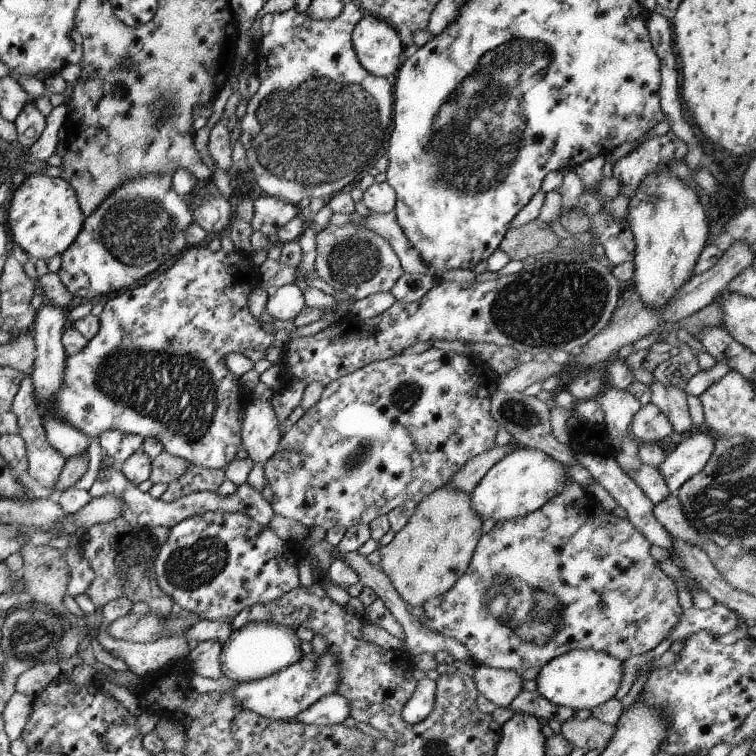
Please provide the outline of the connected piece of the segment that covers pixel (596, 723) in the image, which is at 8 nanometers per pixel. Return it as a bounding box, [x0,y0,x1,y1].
[560,717,614,752]

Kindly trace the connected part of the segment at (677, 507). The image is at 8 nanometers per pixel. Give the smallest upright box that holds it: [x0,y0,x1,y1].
[652,493,705,545]

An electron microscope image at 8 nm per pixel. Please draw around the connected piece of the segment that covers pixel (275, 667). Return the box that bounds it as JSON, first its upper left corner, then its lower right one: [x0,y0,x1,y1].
[218,621,300,683]

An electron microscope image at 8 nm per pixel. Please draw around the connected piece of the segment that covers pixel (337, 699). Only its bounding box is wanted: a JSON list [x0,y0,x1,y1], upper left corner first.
[292,692,349,726]

